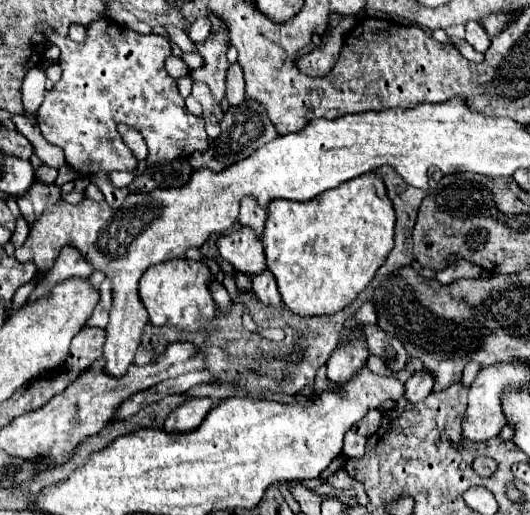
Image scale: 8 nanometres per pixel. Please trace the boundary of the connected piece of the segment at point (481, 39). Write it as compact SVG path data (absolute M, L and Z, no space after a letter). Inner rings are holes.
M470 21L466 25L466 37L464 37L472 47L474 51L480 51L484 53L488 47L490 47L490 39L488 39L488 33L484 31L484 27L476 21Z

